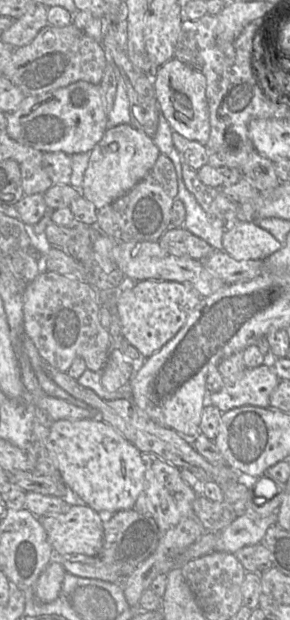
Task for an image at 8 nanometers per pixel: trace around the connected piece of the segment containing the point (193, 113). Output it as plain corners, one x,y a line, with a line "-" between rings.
173,57
153,71
153,86
159,111
173,131
189,141
205,145
210,136
209,109
206,99
206,77
198,70

